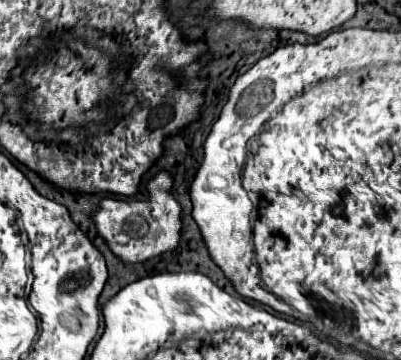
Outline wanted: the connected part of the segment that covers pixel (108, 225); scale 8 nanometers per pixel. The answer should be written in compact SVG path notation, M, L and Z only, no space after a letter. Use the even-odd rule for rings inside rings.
M161 171L155 179L147 185L147 199L143 201L113 201L103 199L101 211L95 213L95 227L97 231L109 241L113 253L127 261L127 263L141 263L151 257L157 257L165 251L171 251L179 245L179 233L181 233L181 207L171 197L171 175Z

